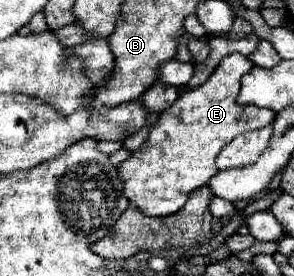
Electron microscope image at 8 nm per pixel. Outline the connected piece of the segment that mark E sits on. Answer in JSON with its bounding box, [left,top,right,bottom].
[119,54,275,216]

